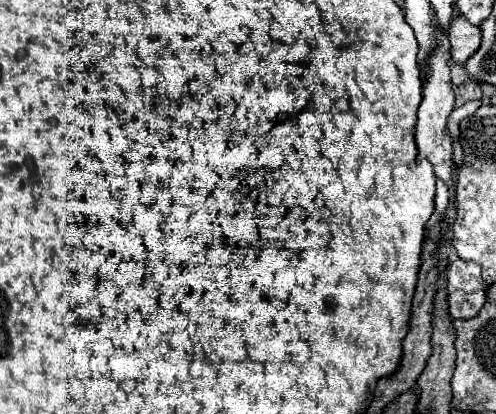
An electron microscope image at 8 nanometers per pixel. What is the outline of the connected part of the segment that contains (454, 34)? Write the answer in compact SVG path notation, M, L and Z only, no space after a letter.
M460 15L450 23L448 39L452 61L462 65L480 47L480 27L472 25L468 19Z

